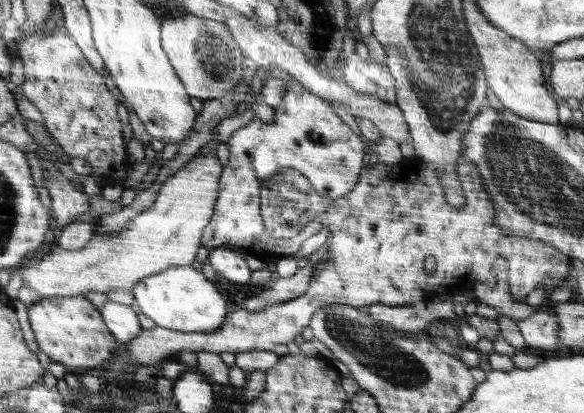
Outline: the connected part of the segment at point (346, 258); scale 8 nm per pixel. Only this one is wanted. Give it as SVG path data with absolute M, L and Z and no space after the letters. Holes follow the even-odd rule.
M462 156L458 157L456 166L457 174L465 189L466 205L453 207L445 202L445 190L439 181L439 172L432 165L425 165L422 160L403 158L399 163L389 165L376 162L366 167L366 174L362 174L362 182L357 182L352 192L345 197L327 199L320 196L312 187L308 179L296 169L283 169L282 171L265 178L261 189L261 217L264 219L265 231L274 239L291 239L296 237L306 224L317 218L325 224L330 231L326 242L328 258L317 264L316 276L310 281L309 288L304 294L292 300L281 302L265 309L253 310L240 309L230 313L223 325L212 332L191 333L172 330L160 325L153 329L146 329L138 338L121 345L120 352L114 358L114 364L108 369L108 380L133 379L133 373L128 372L128 367L136 369L141 365L160 364L171 360L174 355L188 351L244 352L252 349L274 351L276 344L287 344L294 340L302 330L309 326L313 314L323 306L329 304L348 305L353 307L371 304L387 304L400 306L425 301L432 298L440 287L447 287L458 294L470 294L476 285L485 284L490 288L498 284L497 276L491 271L492 262L496 258L504 258L508 262L509 273L507 284L509 293L514 300L524 300L532 290L542 288L544 284L547 301L551 292L564 283L568 268L568 257L552 246L549 242L535 241L524 237L515 237L502 234L495 221L495 208L488 191L485 189L484 180L474 163L468 162ZM426 256L434 256L436 266L434 272L427 273L424 269Z

